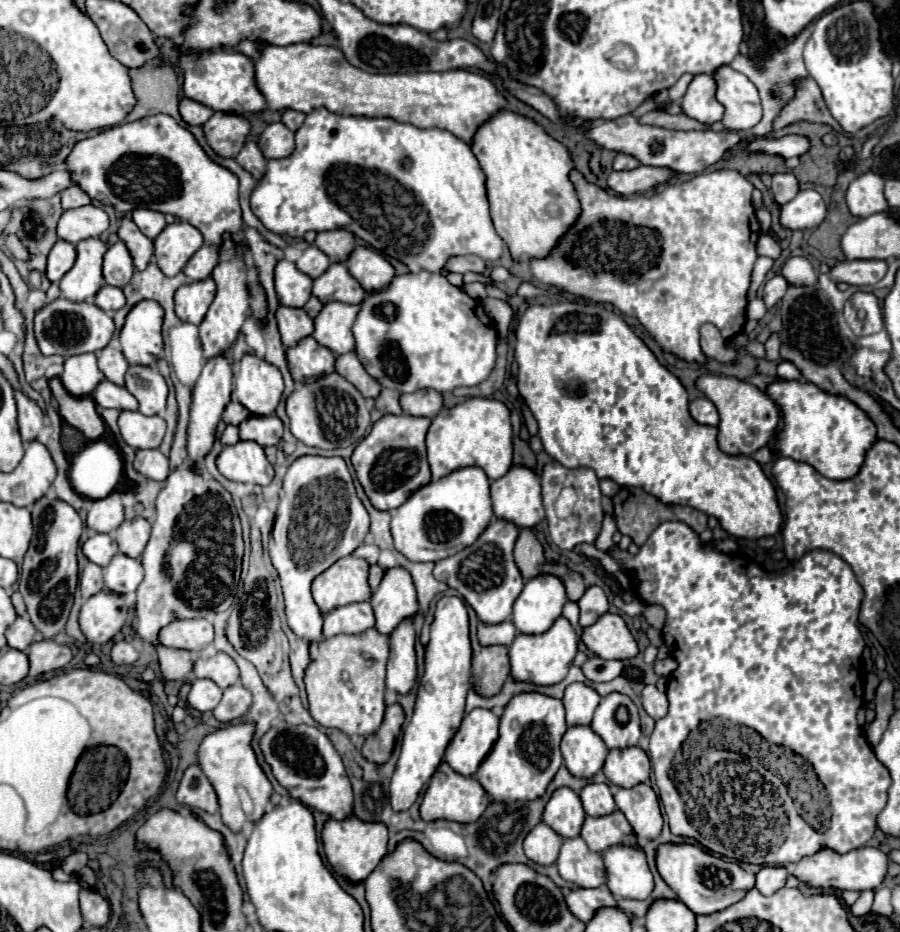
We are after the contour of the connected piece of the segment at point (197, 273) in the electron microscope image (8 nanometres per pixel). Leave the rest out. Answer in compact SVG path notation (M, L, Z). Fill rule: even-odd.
M204 244L184 266L184 274L190 280L204 280L212 274L218 260L218 252L214 252L214 246Z

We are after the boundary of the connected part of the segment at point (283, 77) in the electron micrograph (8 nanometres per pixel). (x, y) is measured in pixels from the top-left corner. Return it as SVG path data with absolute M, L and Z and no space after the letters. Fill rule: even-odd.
M262 44L262 56L256 60L256 84L264 94L270 110L298 110L304 114L326 108L340 116L392 118L418 128L446 128L470 144L476 128L500 108L506 100L494 84L480 72L446 70L414 74L370 74L352 66L342 50L334 46Z

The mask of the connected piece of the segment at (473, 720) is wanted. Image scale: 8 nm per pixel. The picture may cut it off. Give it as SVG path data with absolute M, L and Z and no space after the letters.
M474 708L464 716L458 732L450 740L444 760L464 776L474 776L476 768L498 738L498 716L486 708Z

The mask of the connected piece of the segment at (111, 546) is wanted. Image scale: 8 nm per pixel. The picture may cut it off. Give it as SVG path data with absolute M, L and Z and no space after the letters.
M94 534L84 542L82 552L90 562L94 562L98 566L106 566L116 556L118 548L110 534Z

